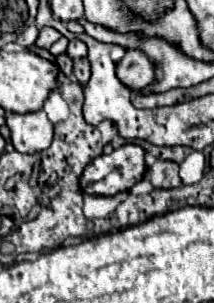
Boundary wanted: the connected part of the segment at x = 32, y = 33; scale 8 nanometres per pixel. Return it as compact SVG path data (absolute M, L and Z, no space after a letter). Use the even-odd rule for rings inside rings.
M28 26L28 28L18 36L16 42L18 42L22 48L32 48L34 42L36 42L36 38L38 38L38 28L36 28L36 26Z

